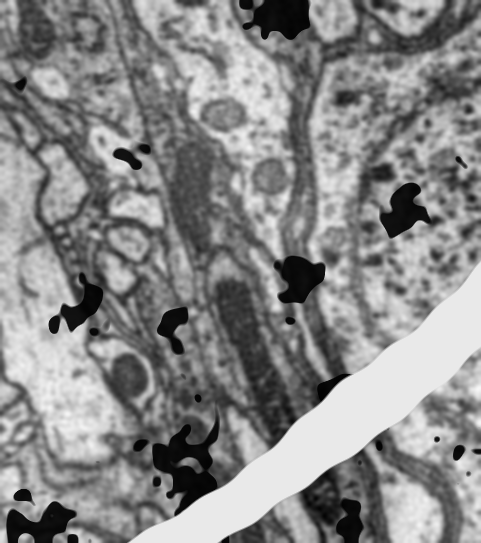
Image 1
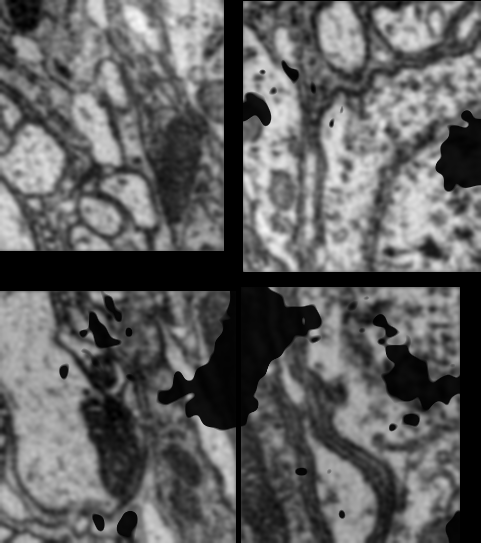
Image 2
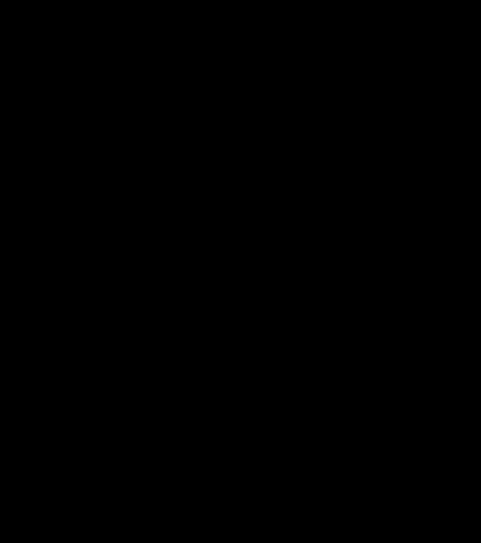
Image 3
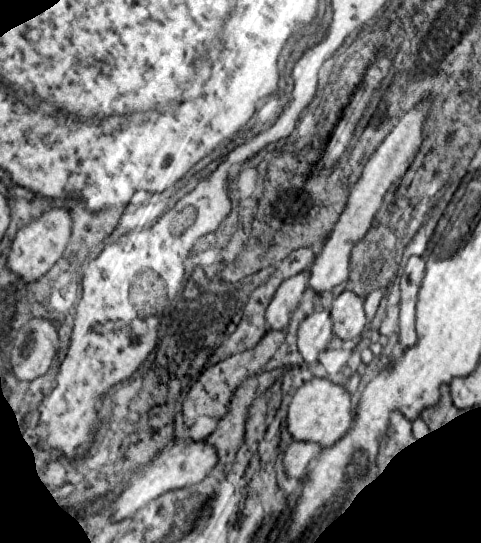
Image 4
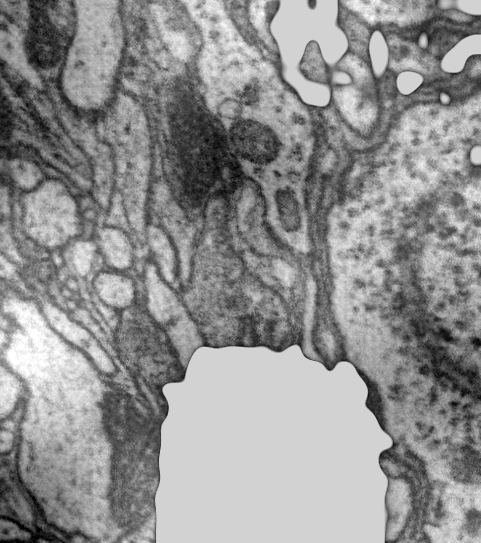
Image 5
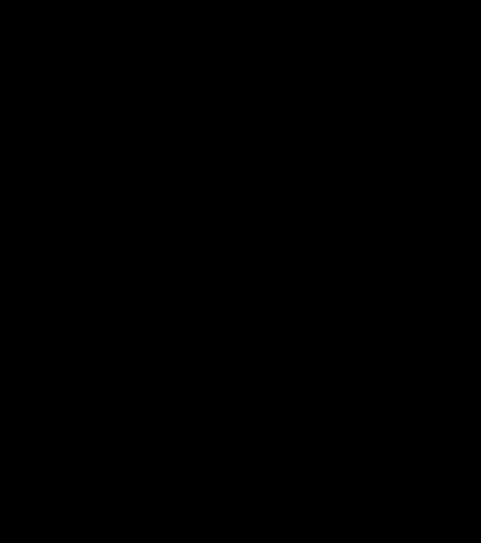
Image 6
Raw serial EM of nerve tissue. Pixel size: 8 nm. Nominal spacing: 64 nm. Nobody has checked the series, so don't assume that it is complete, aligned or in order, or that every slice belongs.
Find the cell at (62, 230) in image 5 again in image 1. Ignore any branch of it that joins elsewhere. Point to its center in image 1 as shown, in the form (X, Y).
(66, 190)

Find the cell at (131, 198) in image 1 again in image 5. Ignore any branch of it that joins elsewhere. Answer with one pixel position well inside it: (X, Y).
(164, 253)

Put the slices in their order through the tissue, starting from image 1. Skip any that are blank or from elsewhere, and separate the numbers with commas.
1, 2, 4, 5

